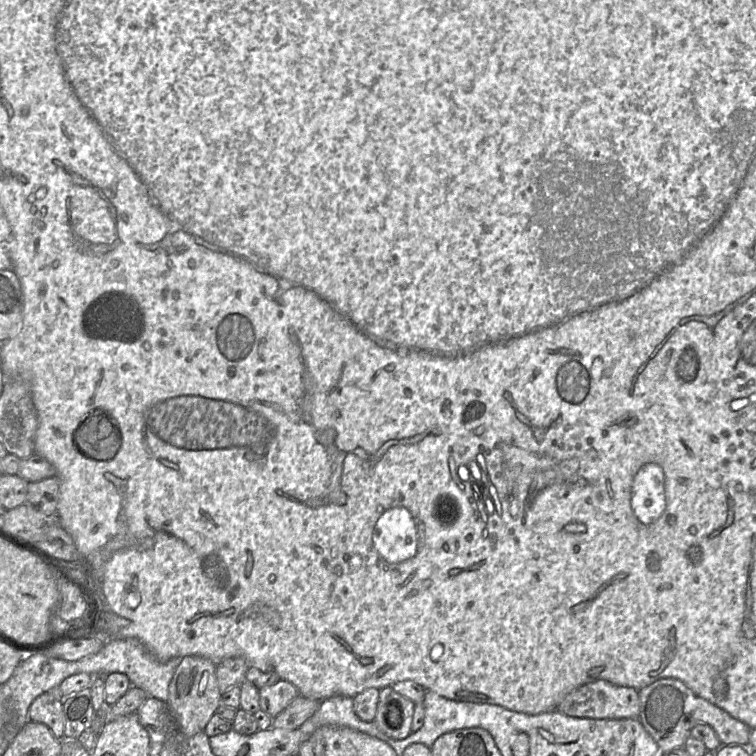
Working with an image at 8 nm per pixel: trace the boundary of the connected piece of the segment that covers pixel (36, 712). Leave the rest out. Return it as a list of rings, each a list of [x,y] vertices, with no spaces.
[[[49,691],[34,699],[30,705],[29,717],[31,721],[49,727],[57,739],[64,738],[63,702]]]

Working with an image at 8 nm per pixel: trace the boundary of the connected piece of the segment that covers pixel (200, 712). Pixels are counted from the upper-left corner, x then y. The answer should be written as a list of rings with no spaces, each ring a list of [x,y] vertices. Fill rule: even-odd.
[[[192,655],[181,659],[169,683],[167,705],[178,728],[187,736],[204,731],[220,705],[221,692],[216,678],[216,663],[208,658]]]

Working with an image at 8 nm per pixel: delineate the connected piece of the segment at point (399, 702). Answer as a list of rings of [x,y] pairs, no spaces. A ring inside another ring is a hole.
[[[391,686],[379,690],[377,711],[374,717],[376,727],[387,736],[401,740],[411,731],[415,703],[394,691]]]

